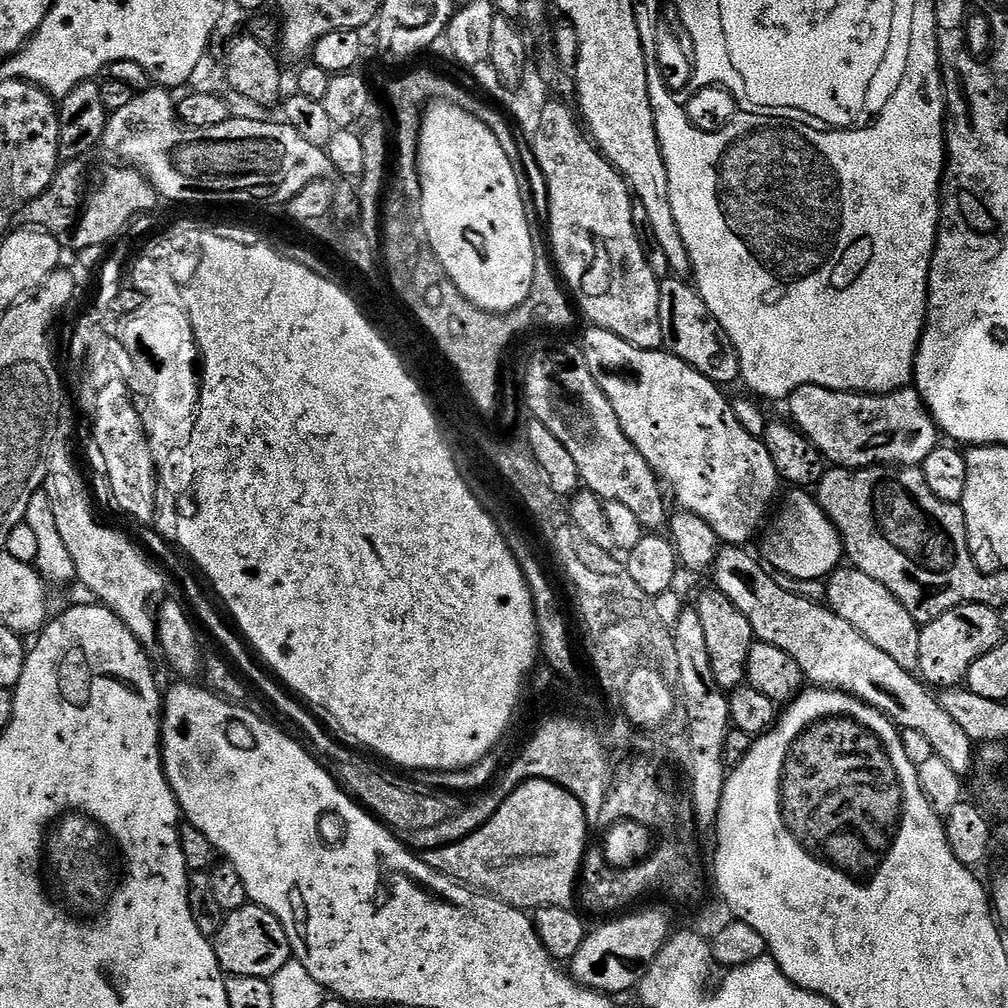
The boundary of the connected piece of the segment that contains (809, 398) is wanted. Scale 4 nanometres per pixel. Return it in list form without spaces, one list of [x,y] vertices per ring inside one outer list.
[[[807,384],[798,386],[786,397],[791,423],[795,424],[805,438],[824,455],[825,461],[842,468],[870,468],[873,466],[920,466],[926,454],[938,446],[938,429],[928,414],[924,401],[915,387],[909,386],[899,392],[887,394],[861,394],[858,392],[835,392]]]

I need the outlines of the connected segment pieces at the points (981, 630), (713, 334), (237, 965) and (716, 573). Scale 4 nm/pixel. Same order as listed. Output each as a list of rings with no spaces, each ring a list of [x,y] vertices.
[[[963,604],[921,627],[918,642],[919,675],[929,685],[937,684],[936,688],[940,690],[957,687],[967,677],[970,666],[978,662],[982,654],[994,650],[994,646],[1001,643],[999,611],[987,608],[985,604]]]
[[[664,278],[660,280],[658,294],[658,314],[662,318],[662,338],[664,348],[673,356],[682,358],[698,374],[710,378],[710,382],[727,386],[740,380],[740,359],[738,350],[730,342],[726,330],[710,314],[710,306],[687,279]]]
[[[251,902],[225,915],[212,940],[212,949],[220,963],[221,972],[228,976],[270,978],[293,959],[292,947],[286,938],[282,922],[274,918],[270,910]]]
[[[724,546],[716,553],[716,562],[710,569],[710,576],[716,579],[715,591],[726,594],[750,622],[753,637],[761,644],[778,646],[786,650],[802,670],[809,685],[846,692],[865,704],[877,708],[884,704],[888,708],[885,716],[896,708],[900,716],[916,716],[916,724],[928,720],[928,700],[920,696],[920,683],[915,675],[907,672],[890,654],[882,654],[878,646],[866,639],[846,618],[838,618],[823,603],[802,595],[788,592],[774,582],[772,572],[757,557],[744,552],[740,546]]]

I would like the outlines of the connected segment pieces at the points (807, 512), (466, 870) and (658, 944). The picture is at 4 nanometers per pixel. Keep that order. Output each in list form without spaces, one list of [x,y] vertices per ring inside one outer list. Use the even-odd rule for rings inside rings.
[[[791,489],[789,493],[776,521],[773,522],[762,542],[761,559],[773,571],[784,573],[789,579],[821,581],[830,576],[843,561],[840,533],[807,489]]]
[[[528,780],[524,784],[520,784],[518,787],[512,791],[506,798],[506,802],[502,802],[502,806],[498,806],[498,810],[494,810],[494,814],[490,817],[490,819],[483,824],[478,830],[474,830],[474,834],[470,834],[466,838],[462,838],[458,842],[454,842],[453,844],[447,844],[446,846],[442,846],[441,848],[435,848],[434,850],[430,850],[429,852],[423,853],[422,859],[426,862],[426,866],[430,866],[437,872],[438,874],[442,874],[446,878],[450,878],[456,884],[463,884],[464,887],[473,889],[477,892],[482,892],[490,896],[495,896],[496,899],[501,900],[504,904],[512,904],[515,908],[519,908],[521,910],[535,910],[537,908],[572,908],[574,902],[572,899],[577,899],[578,896],[578,888],[576,892],[576,879],[580,876],[580,863],[584,860],[584,847],[588,844],[588,824],[590,824],[589,817],[584,814],[584,807],[580,805],[578,802],[578,798],[574,798],[565,788],[560,787],[558,784],[553,784],[551,780]]]
[[[644,908],[633,916],[621,915],[612,918],[609,924],[587,933],[578,950],[570,961],[570,975],[581,988],[590,988],[601,994],[628,992],[639,985],[654,958],[668,941],[668,916],[660,908]],[[620,919],[621,920],[616,920]]]

